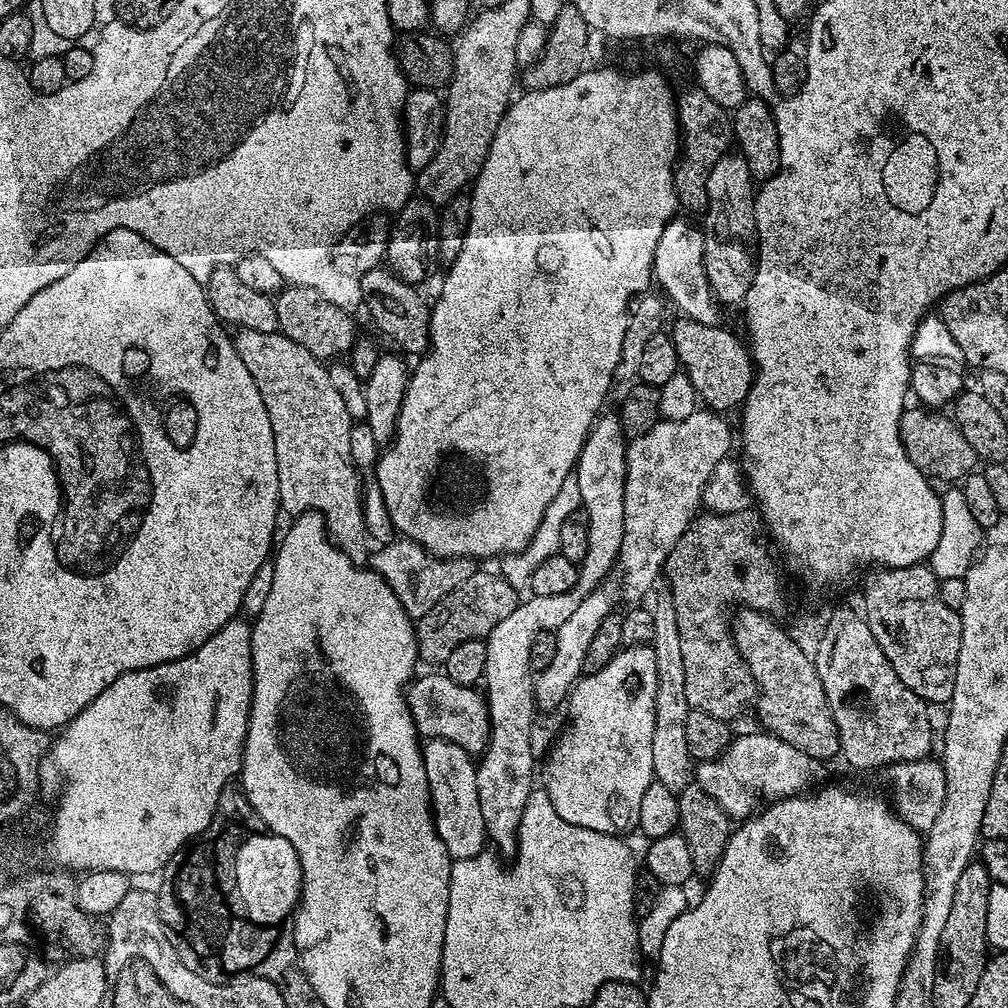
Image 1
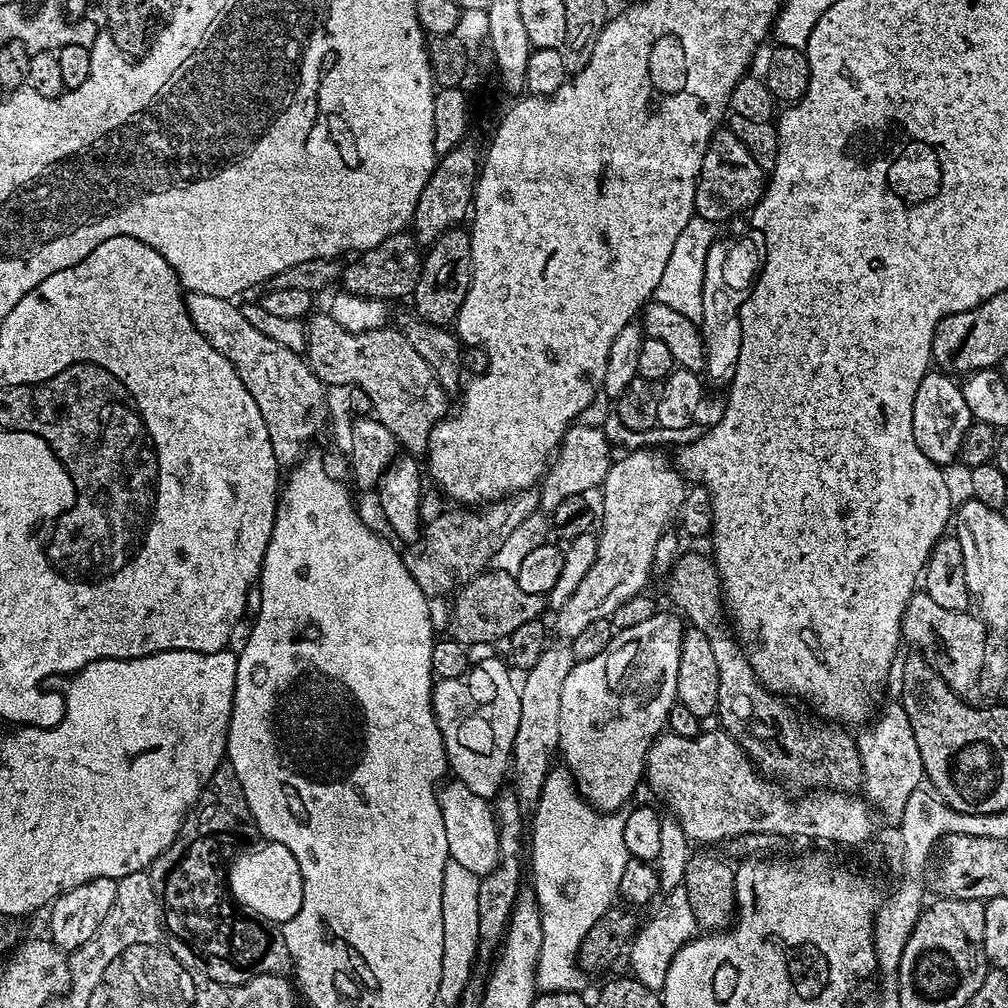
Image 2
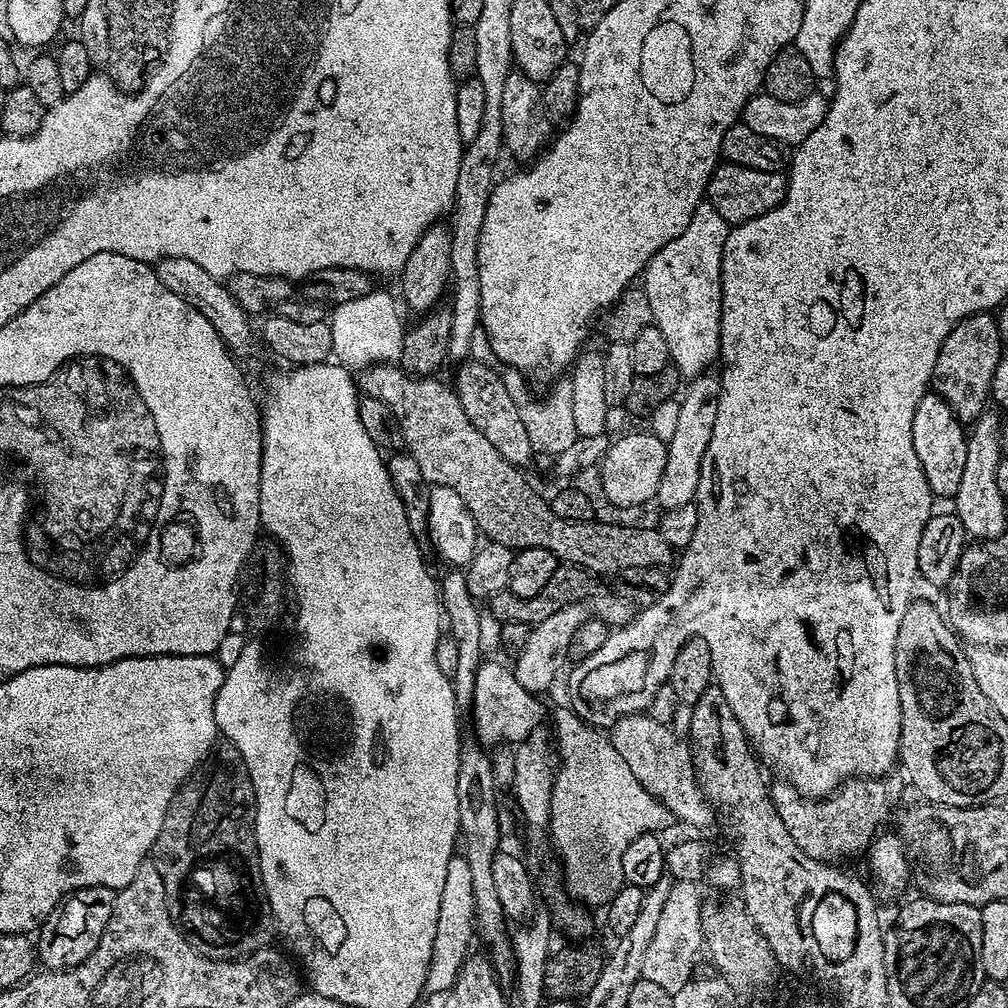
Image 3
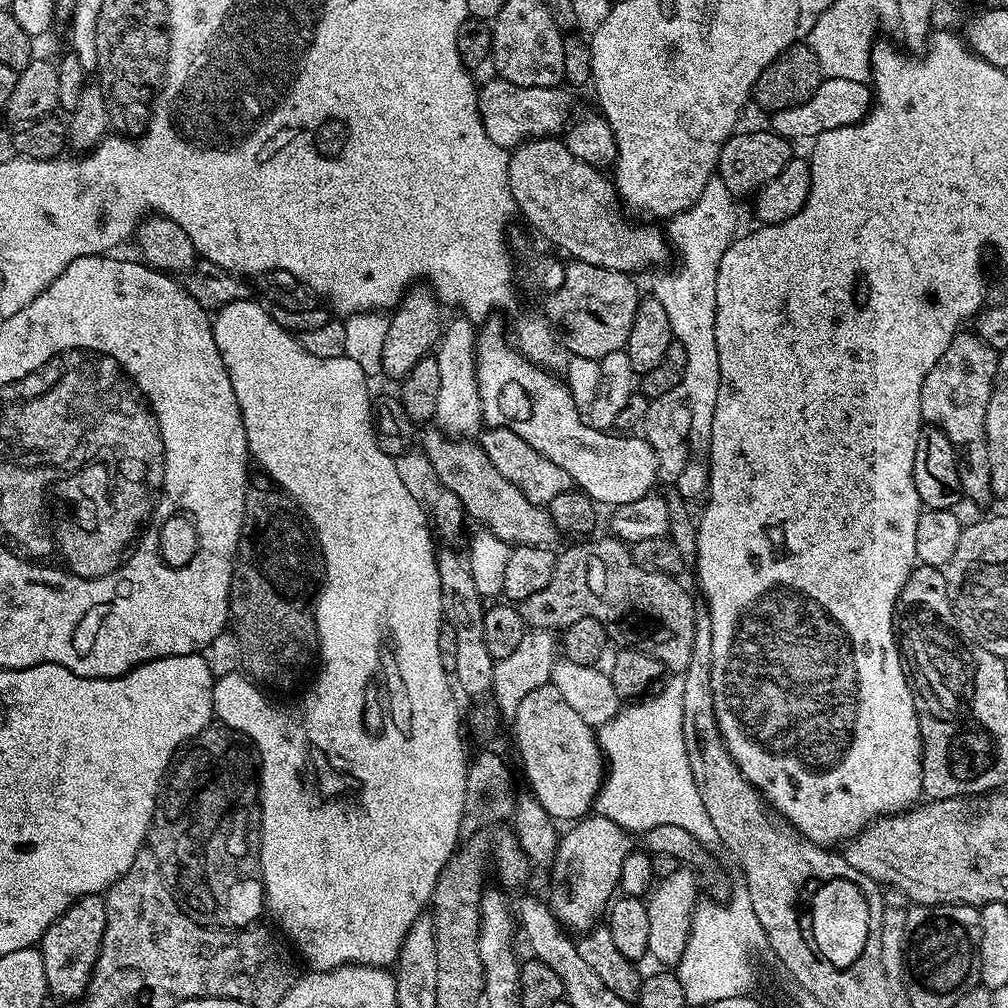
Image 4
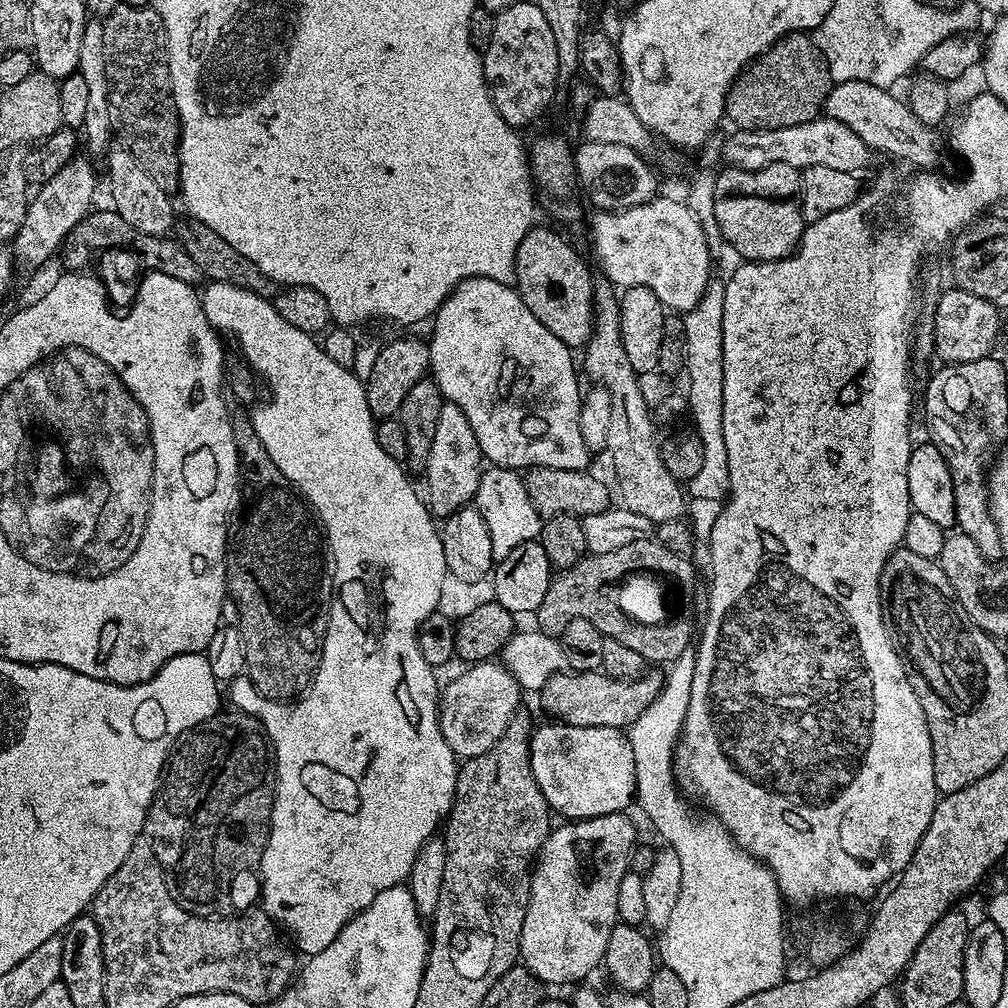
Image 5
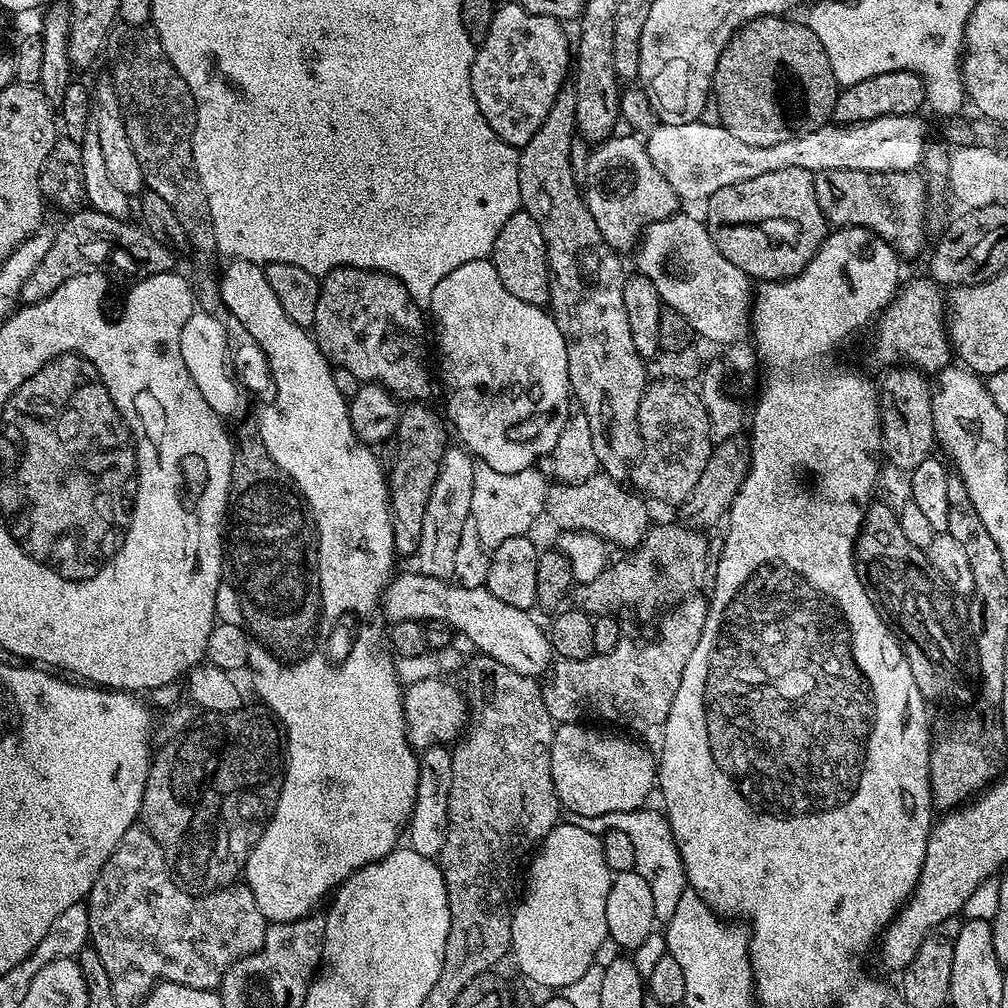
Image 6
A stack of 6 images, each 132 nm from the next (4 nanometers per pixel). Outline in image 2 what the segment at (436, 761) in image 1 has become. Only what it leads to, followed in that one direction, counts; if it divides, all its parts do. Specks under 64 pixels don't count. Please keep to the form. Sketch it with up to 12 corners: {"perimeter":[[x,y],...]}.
{"perimeter":[[461,780],[438,795],[449,857],[479,877],[501,857],[493,805]]}

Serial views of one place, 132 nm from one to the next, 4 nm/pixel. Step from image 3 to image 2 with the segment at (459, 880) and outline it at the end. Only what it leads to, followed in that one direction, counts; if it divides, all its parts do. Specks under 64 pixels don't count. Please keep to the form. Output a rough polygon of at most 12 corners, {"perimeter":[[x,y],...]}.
{"perimeter":[[451,858],[442,870],[442,982],[456,1004],[478,957],[478,886]]}

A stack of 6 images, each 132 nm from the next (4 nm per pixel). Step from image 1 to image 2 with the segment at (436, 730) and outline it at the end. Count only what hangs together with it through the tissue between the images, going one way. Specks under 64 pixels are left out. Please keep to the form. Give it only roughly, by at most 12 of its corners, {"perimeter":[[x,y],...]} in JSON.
{"perimeter":[[488,660],[436,680],[451,775],[491,801],[505,787],[520,690]]}

